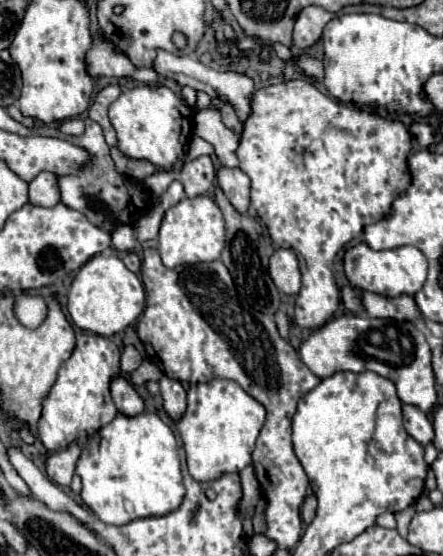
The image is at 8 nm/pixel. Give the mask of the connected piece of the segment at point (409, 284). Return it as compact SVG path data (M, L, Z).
M367 243L349 247L345 253L345 275L349 283L359 291L369 291L385 297L415 295L423 289L427 279L427 261L417 247L397 247L389 251L373 251Z

